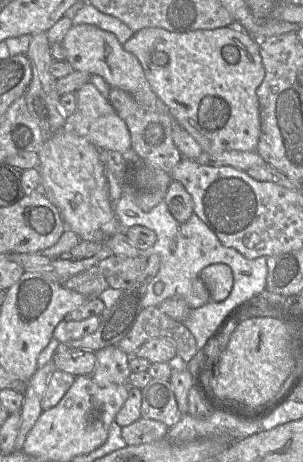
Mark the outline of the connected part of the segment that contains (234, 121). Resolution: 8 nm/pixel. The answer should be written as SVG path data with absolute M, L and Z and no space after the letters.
M230 26L184 33L149 27L135 32L122 46L137 57L153 92L169 108L171 116L200 144L204 152L256 151L260 136L256 91L265 76L259 40L244 30L235 30Z

